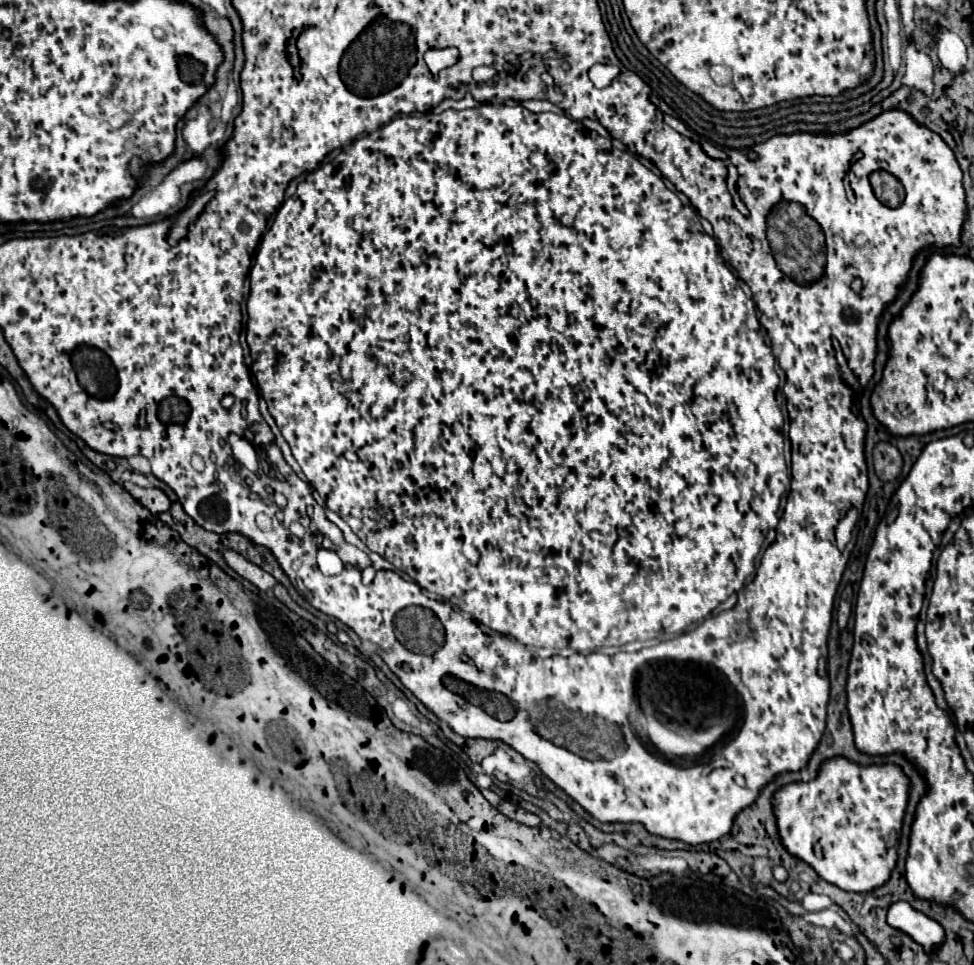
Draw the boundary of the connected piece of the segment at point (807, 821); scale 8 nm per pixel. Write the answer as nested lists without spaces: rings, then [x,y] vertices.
[[[832,758],[832,762],[824,762],[818,778],[810,784],[788,784],[774,794],[774,812],[780,838],[790,854],[808,862],[820,878],[840,886],[842,890],[864,892],[882,886],[884,882],[888,882],[892,866],[896,866],[898,836],[906,810],[908,786],[908,778],[894,764],[856,766],[846,758]]]

